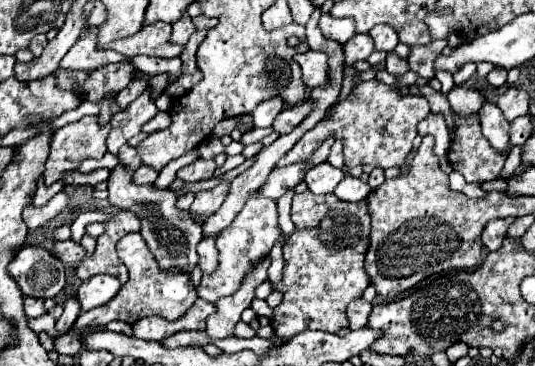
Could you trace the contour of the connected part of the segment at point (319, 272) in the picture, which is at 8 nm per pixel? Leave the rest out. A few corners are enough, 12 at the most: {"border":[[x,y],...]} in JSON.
{"border":[[293,197],[275,335],[337,333],[371,283],[367,201]]}

